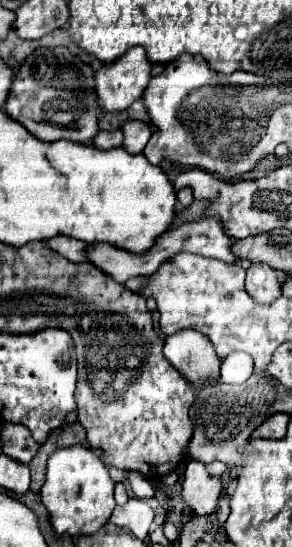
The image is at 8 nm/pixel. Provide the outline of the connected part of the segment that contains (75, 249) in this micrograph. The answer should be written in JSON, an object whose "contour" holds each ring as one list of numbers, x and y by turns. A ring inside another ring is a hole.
{"contour":[[50,238,48,246,72,262,86,262,86,242,78,242,74,238]]}

